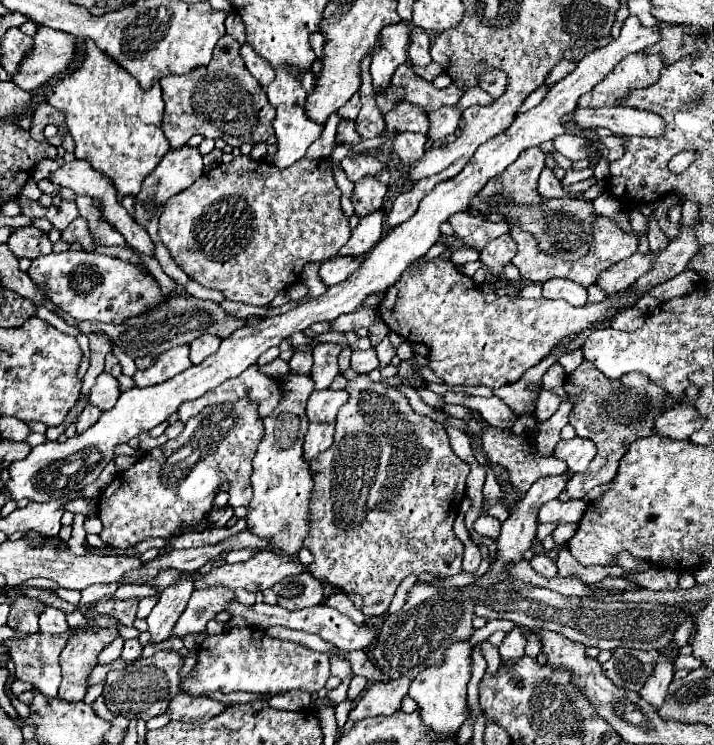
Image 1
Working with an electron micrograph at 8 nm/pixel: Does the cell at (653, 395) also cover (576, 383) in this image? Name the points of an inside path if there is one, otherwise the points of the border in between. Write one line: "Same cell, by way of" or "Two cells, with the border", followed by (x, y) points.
Same cell, by way of (615, 404)

